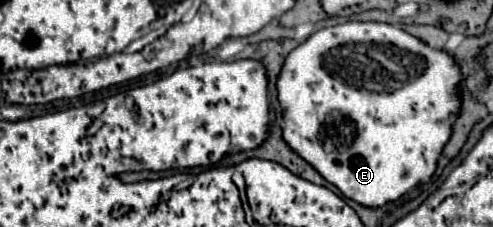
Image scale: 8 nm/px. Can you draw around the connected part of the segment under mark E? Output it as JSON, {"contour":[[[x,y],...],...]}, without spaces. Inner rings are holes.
{"contour":[[[344,22],[322,28],[288,54],[278,78],[278,100],[284,106],[284,140],[346,198],[366,208],[380,208],[430,180],[436,172],[438,158],[460,116],[460,84],[464,78],[450,52],[428,46],[400,26]],[[334,112],[348,116],[354,130],[344,120],[328,120],[328,114]]]}

